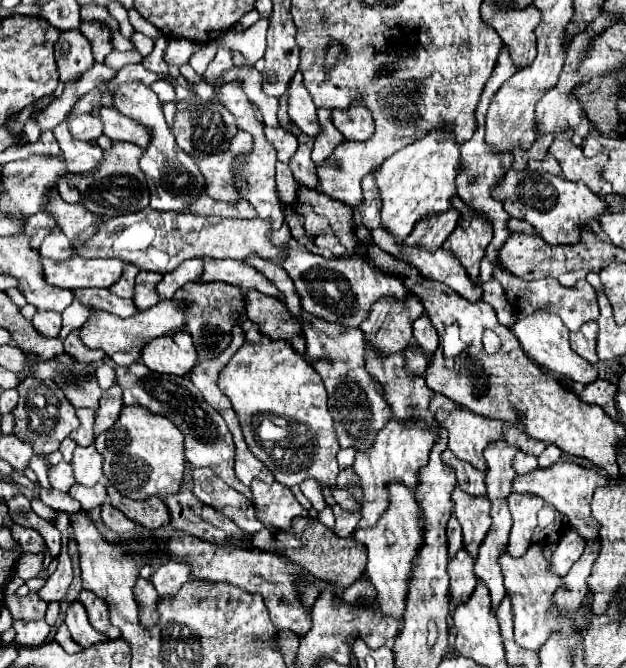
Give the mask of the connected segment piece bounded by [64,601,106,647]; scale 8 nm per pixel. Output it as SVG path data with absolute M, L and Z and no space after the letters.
M72 601L66 609L66 619L64 623L68 625L72 639L82 645L82 647L92 647L94 643L106 641L104 635L100 635L88 621L88 615L84 613L84 605L80 601Z

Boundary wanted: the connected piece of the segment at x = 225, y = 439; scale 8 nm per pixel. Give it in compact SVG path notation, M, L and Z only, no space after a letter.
M104 361L116 371L116 381L122 387L122 399L124 405L140 403L142 407L148 407L156 411L158 415L168 417L184 435L184 449L186 449L186 459L192 463L192 467L210 467L222 481L226 481L232 489L240 491L248 499L252 499L250 487L242 485L236 475L234 475L234 441L232 433L226 427L224 419L220 413L212 411L212 407L204 401L200 391L196 391L194 383L188 377L178 377L178 375L160 375L156 371L148 371L144 363L132 363L126 367L120 367L112 361Z

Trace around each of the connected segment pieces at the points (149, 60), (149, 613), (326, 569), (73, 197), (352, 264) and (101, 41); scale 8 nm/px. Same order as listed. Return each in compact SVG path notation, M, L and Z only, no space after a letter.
M160 36L158 40L156 40L155 42L155 46L152 53L143 59L141 64L144 65L146 69L154 73L168 75L169 66L163 59L163 53L167 46L168 46L168 38Z
M138 577L136 587L134 587L134 595L140 601L140 611L144 611L144 615L140 615L140 619L144 619L144 627L152 627L152 623L156 623L156 599L158 599L158 593L152 587L150 579Z
M296 517L292 519L292 525L288 531L280 531L278 537L272 537L268 533L268 529L254 533L250 537L250 543L246 543L246 549L250 551L280 551L284 553L288 559L292 559L296 565L302 565L312 577L328 581L336 587L350 587L358 577L364 575L366 571L366 555L364 555L364 545L354 541L354 539L338 539L334 535L332 529L328 529L326 525L322 525L318 519L314 517Z
M62 177L59 180L57 186L58 186L59 193L62 197L62 199L64 199L64 201L66 201L67 203L70 203L70 204L79 203L80 193L78 193L77 190L72 189L68 186L66 177Z
M288 247L280 267L284 267L292 277L306 313L330 323L342 323L346 327L358 327L370 315L372 305L378 299L390 297L396 299L398 303L404 303L408 295L400 279L392 279L392 275L376 271L376 267L372 267L368 259L364 259L364 255L328 261L320 255L306 253L306 249Z
M82 21L80 23L80 31L82 35L86 35L90 41L92 41L92 49L94 49L94 55L96 55L96 61L104 61L108 48L112 48L110 44L109 27L106 23L100 23L100 21Z

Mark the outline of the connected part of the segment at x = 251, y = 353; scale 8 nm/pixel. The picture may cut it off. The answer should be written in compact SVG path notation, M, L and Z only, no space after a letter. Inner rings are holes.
M250 319L242 323L242 329L246 331L246 343L220 373L218 387L230 399L250 451L264 463L276 463L266 467L274 473L276 481L286 487L294 487L308 477L320 483L328 481L334 487L340 473L336 463L340 445L320 375L312 371L304 355L294 353L288 341L268 339ZM298 455L302 455L302 465L290 465L292 461L296 463Z

